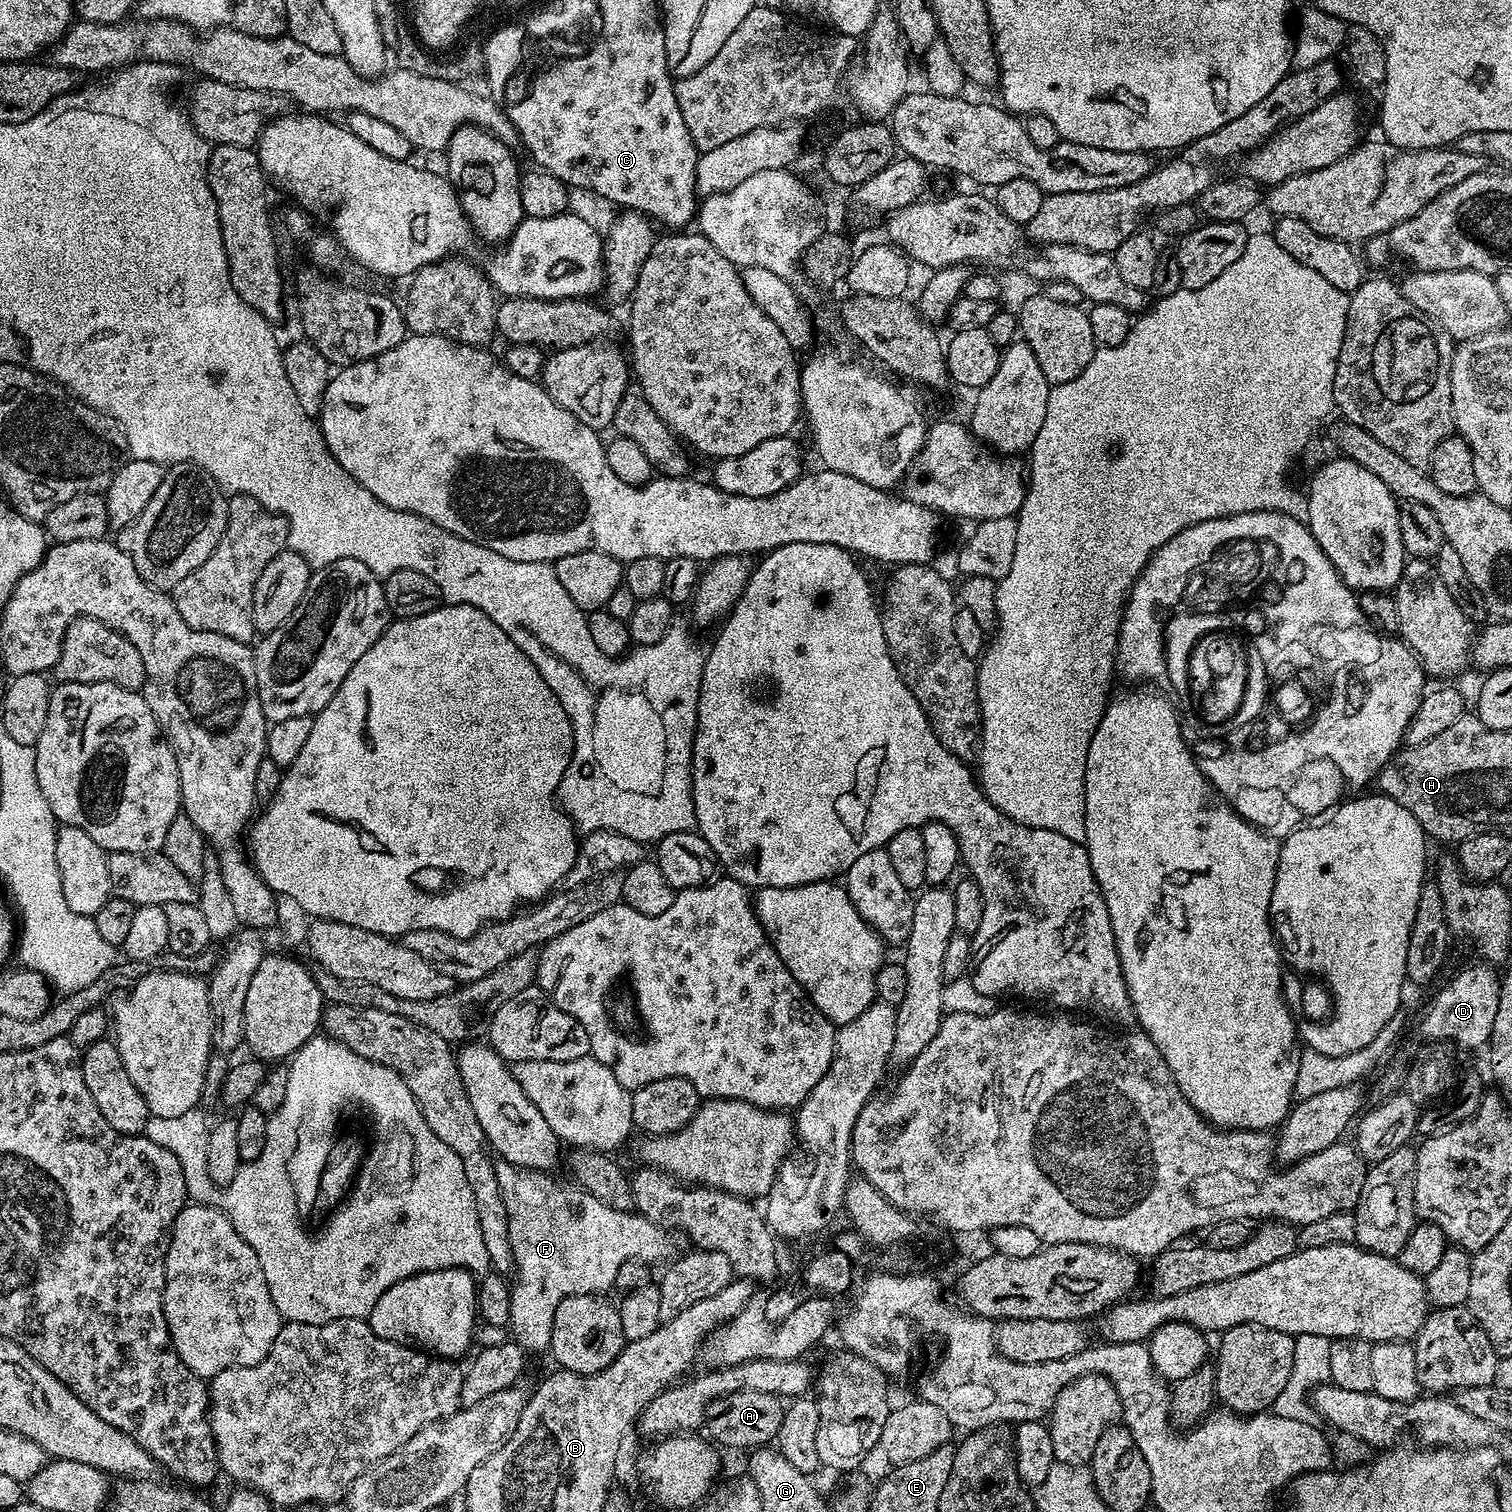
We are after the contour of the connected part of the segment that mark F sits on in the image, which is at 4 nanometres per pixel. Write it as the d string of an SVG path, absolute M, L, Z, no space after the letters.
M502 1159L496 1160L498 1186L502 1190L502 1202L506 1202L506 1218L510 1222L510 1248L514 1254L516 1284L511 1285L510 1336L525 1353L547 1353L552 1346L554 1310L558 1302L567 1296L600 1296L611 1289L618 1270L628 1259L643 1262L656 1260L664 1252L665 1233L645 1216L633 1210L610 1210L602 1206L590 1193L555 1180L552 1172L539 1172L519 1168Z

